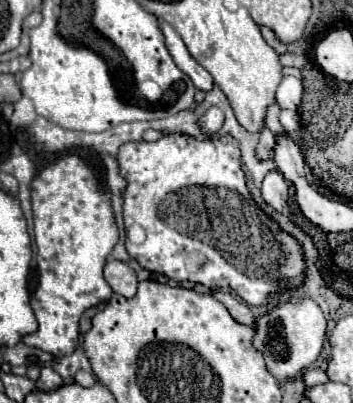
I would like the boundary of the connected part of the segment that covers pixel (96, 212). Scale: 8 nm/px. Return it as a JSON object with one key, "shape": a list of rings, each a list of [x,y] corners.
{"shape":[[[61,155],[55,163],[47,165],[35,179],[33,179],[33,217],[35,217],[35,243],[37,243],[37,269],[39,269],[39,287],[31,295],[31,309],[37,317],[39,329],[23,337],[23,343],[45,351],[53,357],[71,355],[77,349],[79,341],[79,319],[83,311],[95,307],[101,301],[107,301],[113,291],[103,277],[103,267],[107,255],[115,247],[119,233],[113,219],[109,193],[101,189],[99,179],[95,177],[93,169],[77,155]]]}

